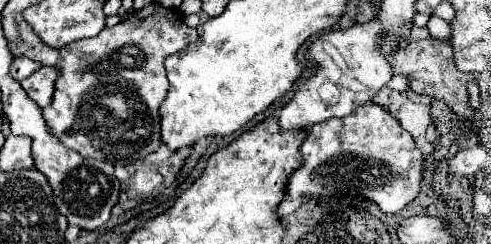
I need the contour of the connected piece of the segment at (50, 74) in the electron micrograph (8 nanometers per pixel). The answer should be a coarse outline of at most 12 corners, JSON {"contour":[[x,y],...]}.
{"contour":[[40,67],[22,87],[32,101],[52,101],[56,67]]}

